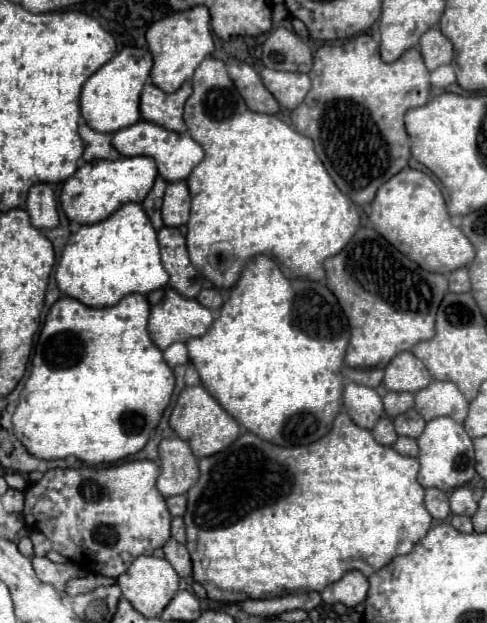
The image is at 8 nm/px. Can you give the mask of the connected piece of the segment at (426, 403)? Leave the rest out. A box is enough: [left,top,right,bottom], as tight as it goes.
[416,381,468,423]

